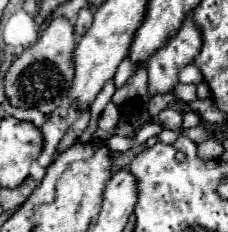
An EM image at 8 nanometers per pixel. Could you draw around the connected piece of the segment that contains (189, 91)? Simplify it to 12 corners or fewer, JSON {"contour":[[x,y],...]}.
{"contour":[[193,84],[175,86],[173,94],[186,103],[197,99]]}

